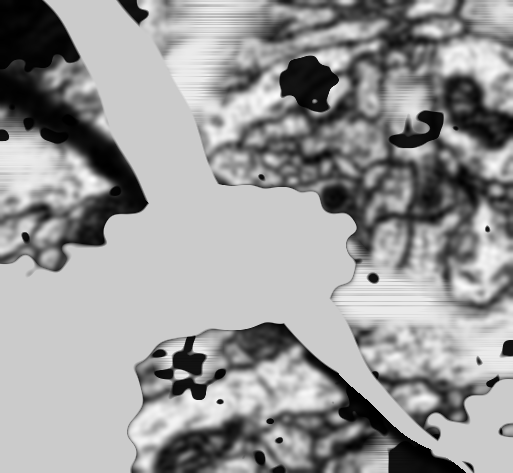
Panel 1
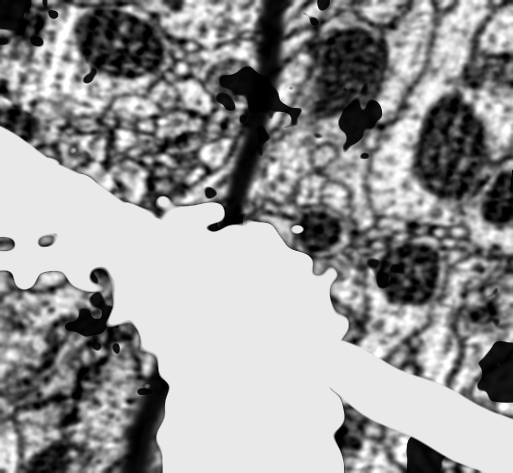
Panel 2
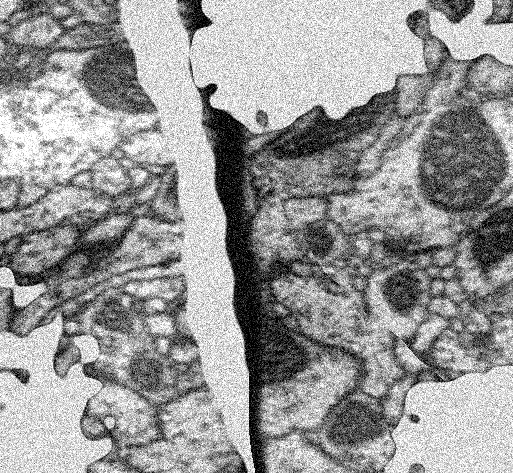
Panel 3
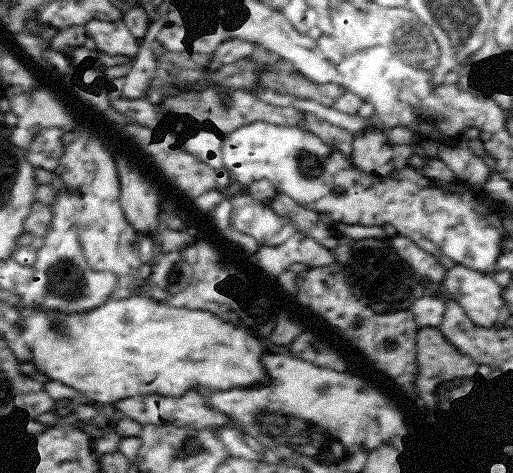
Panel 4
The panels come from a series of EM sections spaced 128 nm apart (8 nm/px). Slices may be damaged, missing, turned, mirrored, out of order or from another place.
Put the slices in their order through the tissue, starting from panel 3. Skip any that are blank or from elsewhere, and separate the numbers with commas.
3, 2, 4, 1

